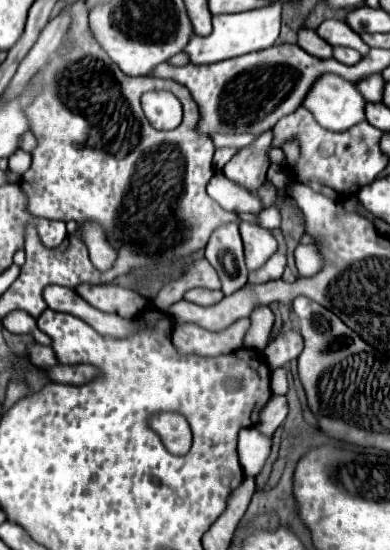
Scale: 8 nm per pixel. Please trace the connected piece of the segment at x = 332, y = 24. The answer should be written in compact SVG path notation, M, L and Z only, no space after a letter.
M327 19L323 21L319 27L317 27L317 35L321 39L325 39L329 45L343 45L343 47L351 47L351 49L357 49L361 55L367 55L369 47L363 43L363 39L351 31L347 27L345 21L337 21L337 19Z

